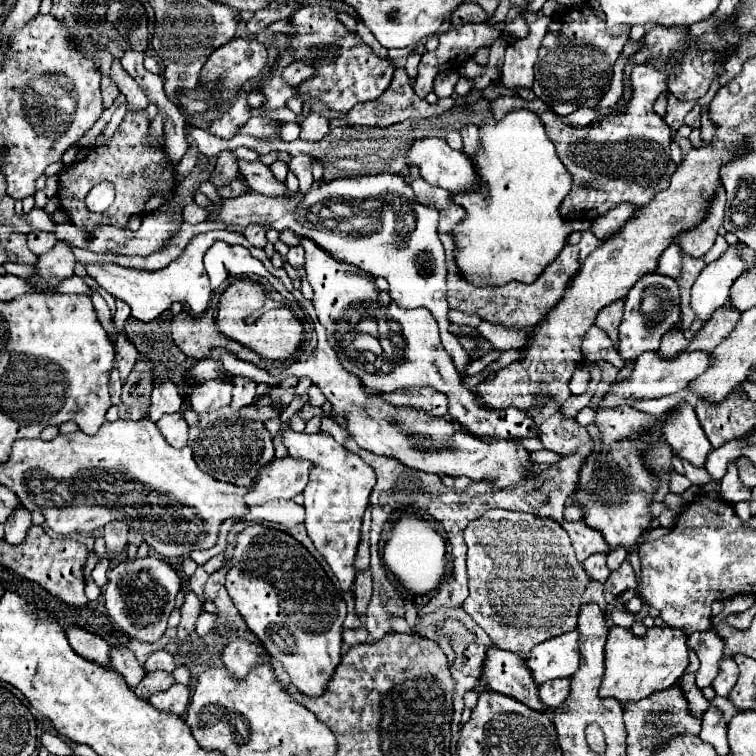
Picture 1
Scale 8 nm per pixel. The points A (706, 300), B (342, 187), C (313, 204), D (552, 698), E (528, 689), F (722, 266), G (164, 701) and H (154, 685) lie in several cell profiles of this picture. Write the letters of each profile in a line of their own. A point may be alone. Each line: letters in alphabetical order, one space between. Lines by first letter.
A F
B C
D
E
G
H

